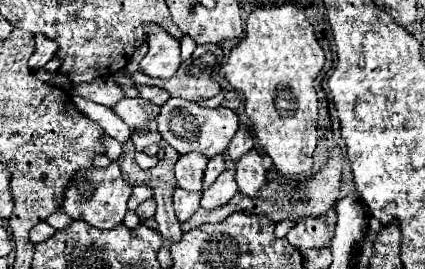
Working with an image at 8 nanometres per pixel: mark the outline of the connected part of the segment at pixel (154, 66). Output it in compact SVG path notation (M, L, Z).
M148 24L144 28L148 34L148 52L140 60L140 72L152 78L170 78L176 74L182 58L180 44L168 32L164 32L156 24Z

